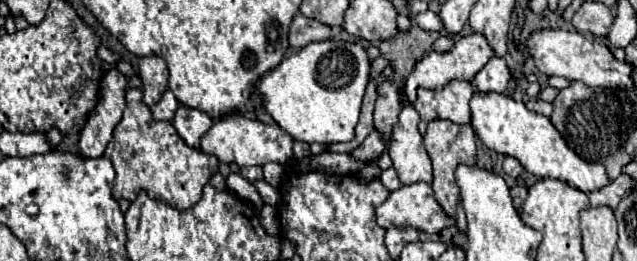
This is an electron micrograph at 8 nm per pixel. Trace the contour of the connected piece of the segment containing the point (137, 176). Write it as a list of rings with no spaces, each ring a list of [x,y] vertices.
[[[126,88],[124,116],[114,128],[114,136],[108,142],[104,156],[116,170],[116,184],[112,188],[114,200],[132,202],[140,190],[146,190],[150,198],[168,202],[180,210],[190,208],[202,196],[202,188],[208,178],[218,170],[218,158],[196,148],[188,148],[170,122],[154,120],[150,108],[142,102],[140,88]]]

